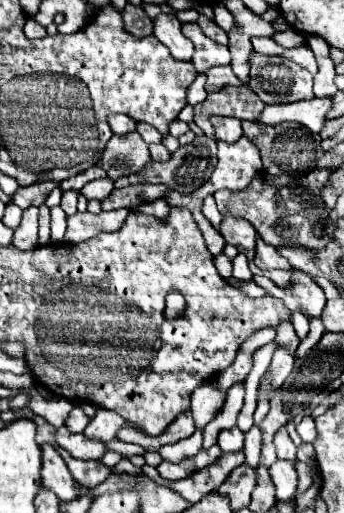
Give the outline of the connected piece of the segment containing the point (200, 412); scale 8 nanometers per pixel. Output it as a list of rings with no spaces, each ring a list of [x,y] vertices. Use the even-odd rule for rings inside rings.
[[[203,384],[203,388],[195,390],[191,398],[191,414],[195,422],[195,430],[203,430],[223,408],[225,392],[217,390],[213,384]]]

